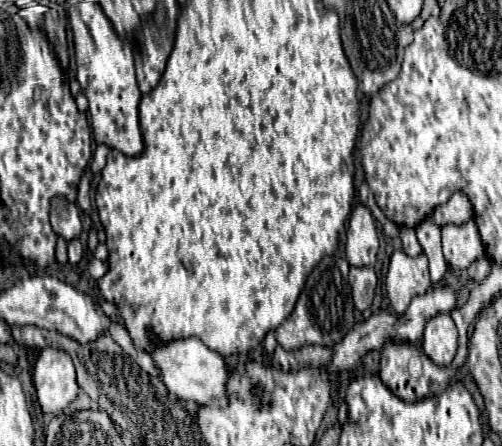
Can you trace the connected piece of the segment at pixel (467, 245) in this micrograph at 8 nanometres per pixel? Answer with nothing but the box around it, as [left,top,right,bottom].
[441,219,485,271]

